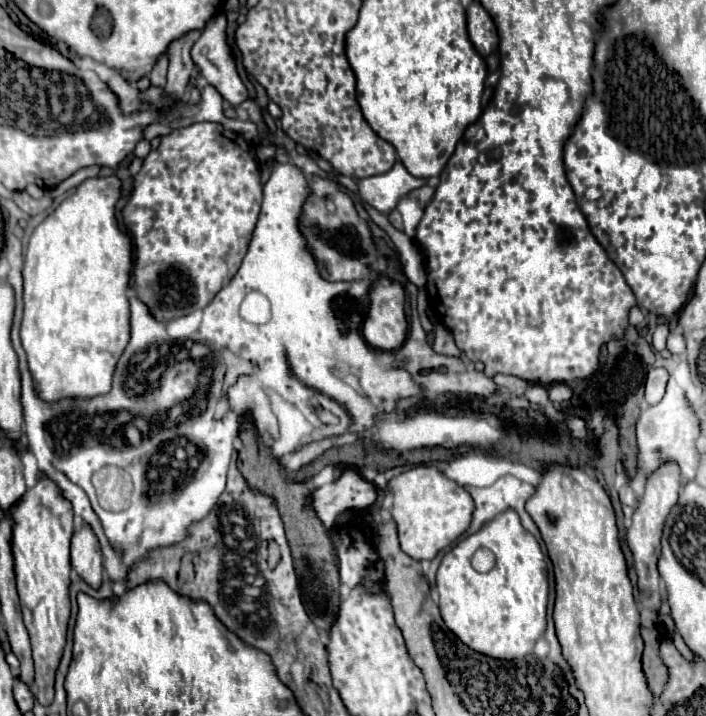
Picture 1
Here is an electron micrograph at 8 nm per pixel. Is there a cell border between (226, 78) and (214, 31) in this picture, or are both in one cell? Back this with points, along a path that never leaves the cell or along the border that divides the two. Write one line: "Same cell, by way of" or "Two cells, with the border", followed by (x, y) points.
Same cell, by way of (222, 55)

